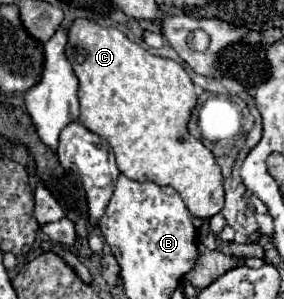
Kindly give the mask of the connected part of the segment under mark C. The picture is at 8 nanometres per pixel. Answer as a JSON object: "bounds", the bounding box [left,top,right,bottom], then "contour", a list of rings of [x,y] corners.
{"bounds":[65,18,225,218],"contour":[[[77,18],[71,22],[67,32],[65,56],[71,62],[73,72],[79,80],[79,122],[87,130],[109,142],[117,156],[119,170],[127,178],[137,182],[151,180],[159,186],[173,186],[181,194],[185,206],[193,216],[211,218],[221,212],[225,200],[221,168],[215,162],[211,150],[205,148],[203,142],[193,138],[187,130],[189,116],[197,104],[195,86],[187,70],[169,58],[153,56],[143,46],[129,40],[121,30],[99,26],[87,18]]]}

